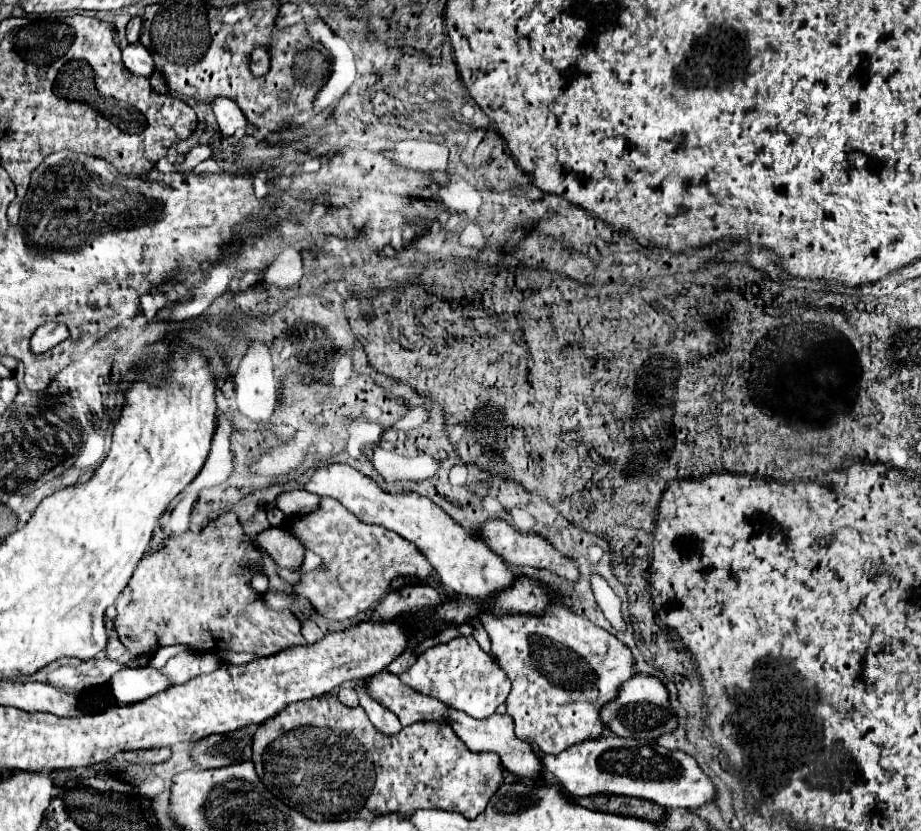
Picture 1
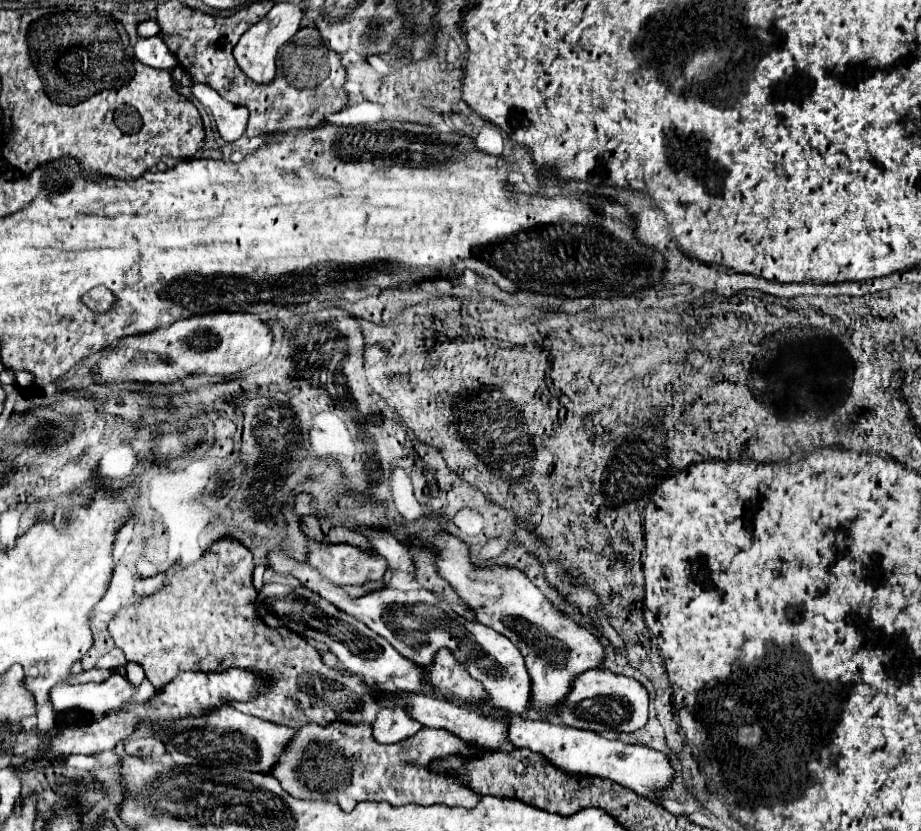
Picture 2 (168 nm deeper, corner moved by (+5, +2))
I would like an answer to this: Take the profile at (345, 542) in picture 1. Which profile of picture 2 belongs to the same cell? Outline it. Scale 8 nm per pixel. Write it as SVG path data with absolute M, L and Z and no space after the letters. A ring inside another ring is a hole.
M316 540L308 542L308 564L316 566L322 570L326 580L338 584L338 586L364 586L370 582L382 582L386 570L388 570L388 560L374 548L360 548L356 544L320 544Z

